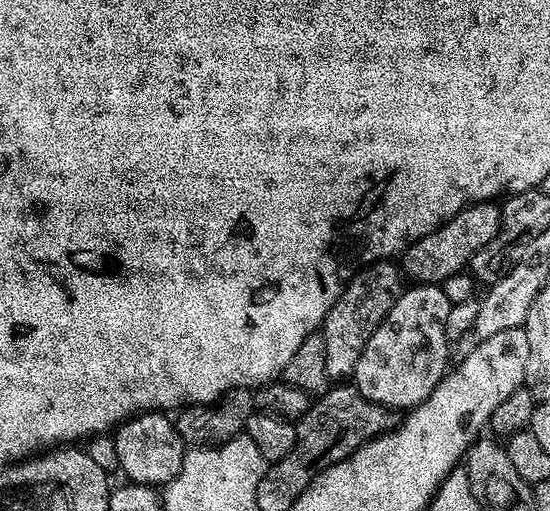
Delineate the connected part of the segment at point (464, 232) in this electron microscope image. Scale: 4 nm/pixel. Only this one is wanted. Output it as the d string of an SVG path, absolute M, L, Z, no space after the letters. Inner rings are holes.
M494 201L477 202L464 206L458 214L447 219L442 226L412 241L406 247L407 270L416 274L416 279L427 284L441 284L449 276L460 273L470 263L471 257L499 231L500 207Z

